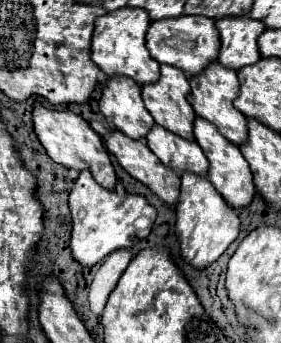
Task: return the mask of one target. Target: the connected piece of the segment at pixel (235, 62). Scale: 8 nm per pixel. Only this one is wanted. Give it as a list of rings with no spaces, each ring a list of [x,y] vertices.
[[[221,17],[215,21],[221,35],[219,61],[229,69],[241,69],[245,65],[257,63],[261,59],[257,37],[265,31],[261,21],[253,21],[251,17]]]

